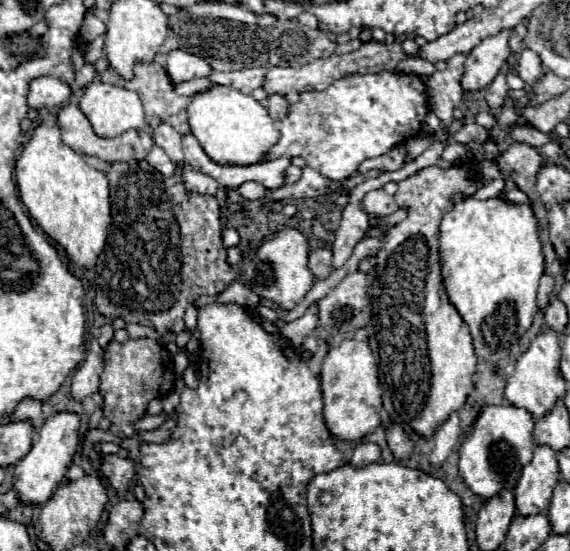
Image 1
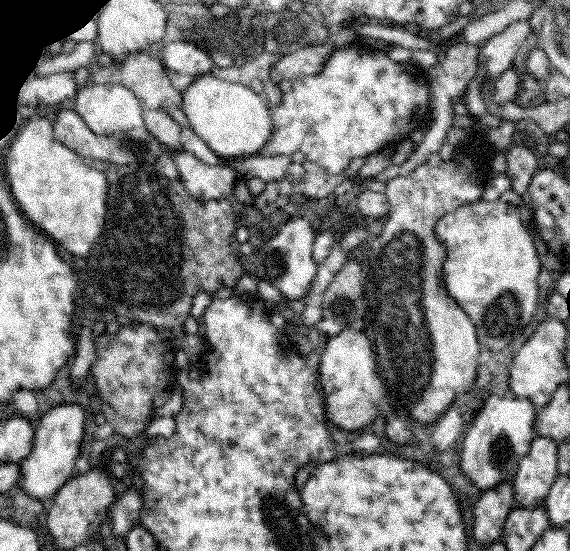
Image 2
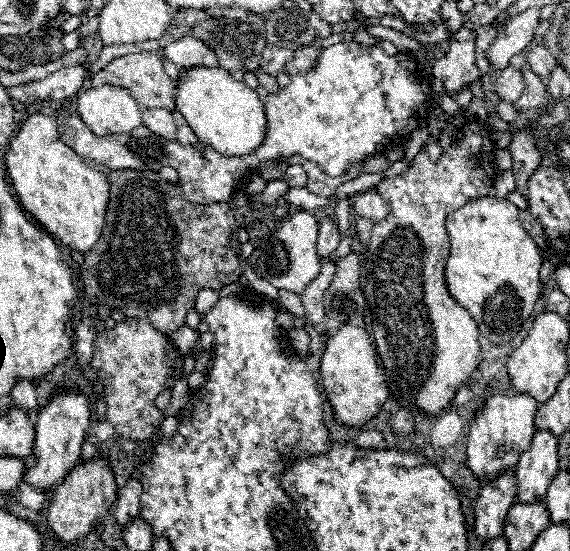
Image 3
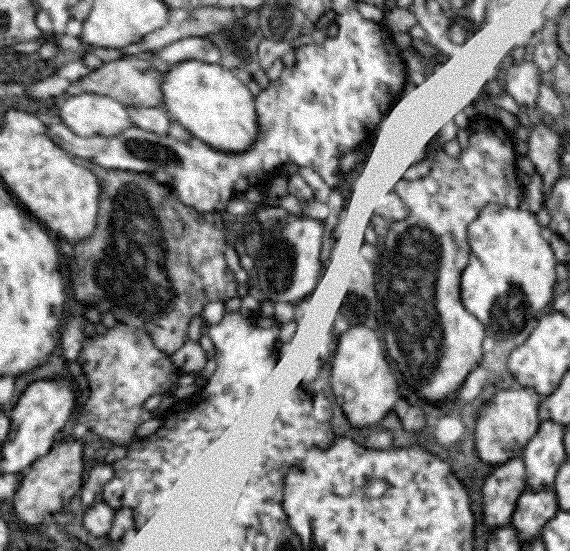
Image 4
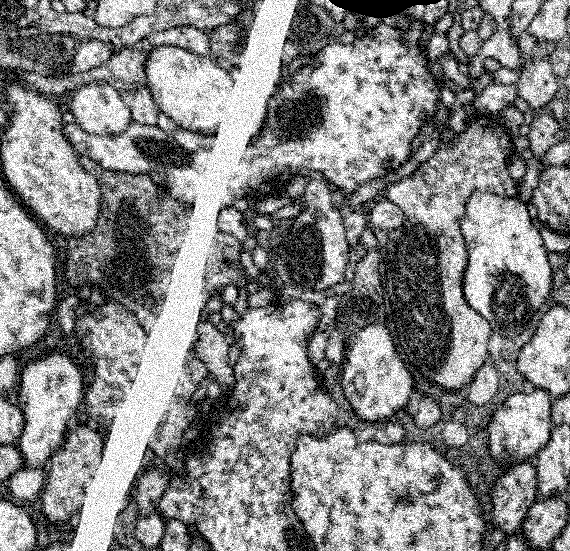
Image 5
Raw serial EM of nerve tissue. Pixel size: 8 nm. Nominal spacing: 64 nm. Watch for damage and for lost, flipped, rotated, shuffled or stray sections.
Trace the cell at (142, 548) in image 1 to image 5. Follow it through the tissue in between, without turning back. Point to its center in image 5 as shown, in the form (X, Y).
(150, 532)

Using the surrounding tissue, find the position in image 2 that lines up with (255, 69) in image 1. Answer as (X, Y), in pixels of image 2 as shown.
(252, 62)

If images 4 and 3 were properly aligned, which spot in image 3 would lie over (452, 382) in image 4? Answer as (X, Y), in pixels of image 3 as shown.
(448, 380)

